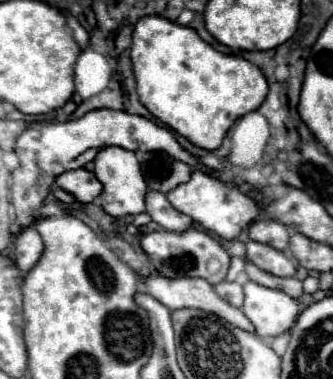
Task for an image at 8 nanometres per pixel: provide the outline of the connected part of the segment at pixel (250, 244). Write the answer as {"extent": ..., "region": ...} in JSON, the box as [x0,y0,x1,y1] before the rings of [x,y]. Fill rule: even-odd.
{"extent":[246,240,296,276],"region":[[[248,240],[246,242],[246,258],[252,260],[258,268],[274,274],[274,276],[294,276],[296,274],[296,262],[288,258],[284,252],[274,250],[272,246]]]}

